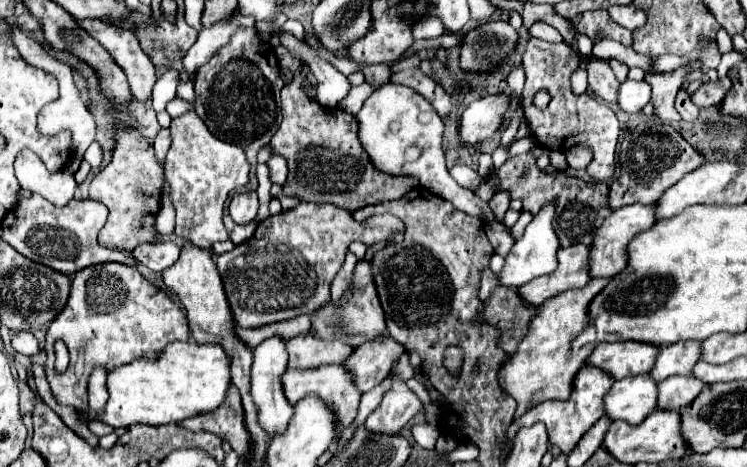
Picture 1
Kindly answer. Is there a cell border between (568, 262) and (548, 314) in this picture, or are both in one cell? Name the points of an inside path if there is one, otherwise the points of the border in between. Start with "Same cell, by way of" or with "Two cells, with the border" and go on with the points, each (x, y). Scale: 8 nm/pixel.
Two cells, with the border (540, 306), (545, 301), (551, 299), (551, 297), (556, 297), (565, 291), (582, 289), (585, 285), (589, 284), (592, 276)

